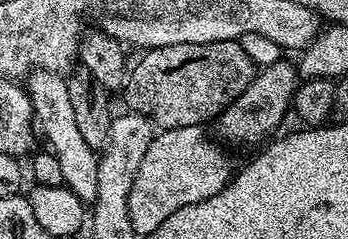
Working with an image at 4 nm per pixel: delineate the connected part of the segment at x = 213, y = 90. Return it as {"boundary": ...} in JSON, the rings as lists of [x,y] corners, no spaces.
{"boundary":[[[239,41],[170,44],[139,56],[140,63],[127,71],[122,94],[128,97],[127,109],[131,113],[146,116],[160,130],[204,126],[211,118],[219,119],[223,110],[246,92],[258,73]]]}

